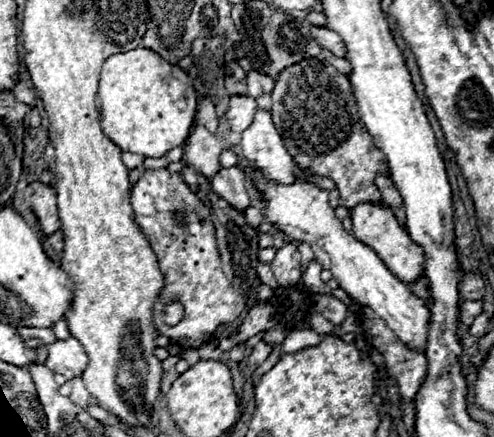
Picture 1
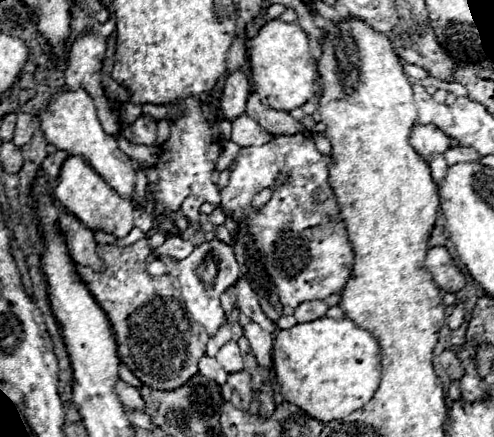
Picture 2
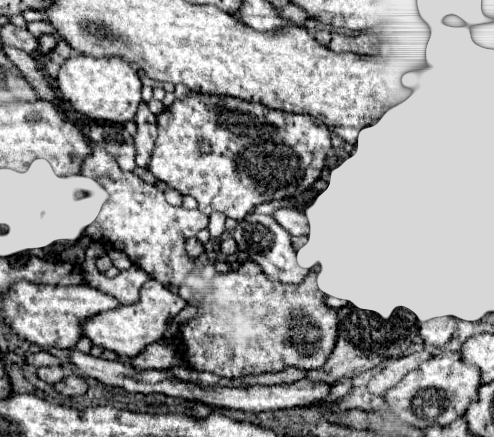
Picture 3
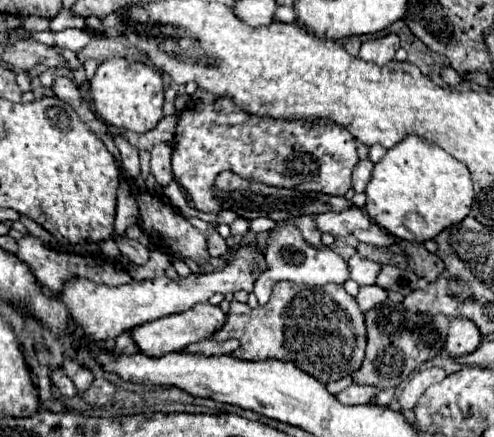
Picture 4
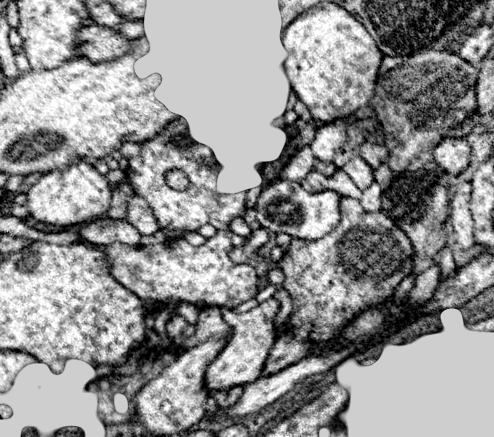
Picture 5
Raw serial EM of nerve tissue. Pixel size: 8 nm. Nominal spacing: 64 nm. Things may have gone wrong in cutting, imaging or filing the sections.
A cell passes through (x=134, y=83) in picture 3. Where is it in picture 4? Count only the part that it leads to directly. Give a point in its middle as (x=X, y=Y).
(x=127, y=96)

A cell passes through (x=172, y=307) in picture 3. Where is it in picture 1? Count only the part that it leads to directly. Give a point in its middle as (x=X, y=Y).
(x=373, y=223)

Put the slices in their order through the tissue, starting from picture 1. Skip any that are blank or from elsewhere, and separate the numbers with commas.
1, 4, 2, 5, 3

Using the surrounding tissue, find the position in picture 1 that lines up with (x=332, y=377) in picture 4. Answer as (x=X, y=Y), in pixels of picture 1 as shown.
(x=341, y=80)

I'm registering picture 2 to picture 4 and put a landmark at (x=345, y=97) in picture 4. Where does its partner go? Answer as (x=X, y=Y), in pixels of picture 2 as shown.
(x=381, y=257)

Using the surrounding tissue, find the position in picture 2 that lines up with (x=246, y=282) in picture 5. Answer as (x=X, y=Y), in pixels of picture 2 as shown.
(x=160, y=203)

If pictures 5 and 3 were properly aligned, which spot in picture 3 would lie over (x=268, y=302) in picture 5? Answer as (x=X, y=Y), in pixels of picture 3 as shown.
(x=188, y=302)

